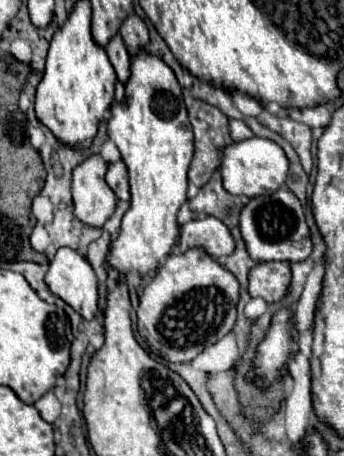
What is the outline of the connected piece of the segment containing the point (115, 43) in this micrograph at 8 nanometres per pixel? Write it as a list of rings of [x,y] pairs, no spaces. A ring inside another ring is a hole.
[[[115,34],[107,42],[105,52],[107,52],[107,56],[109,56],[109,60],[111,60],[111,64],[113,64],[115,72],[117,72],[117,78],[125,84],[129,74],[131,74],[131,70],[129,70],[129,52],[127,52],[127,48],[125,48],[125,44],[123,44],[119,34]]]

